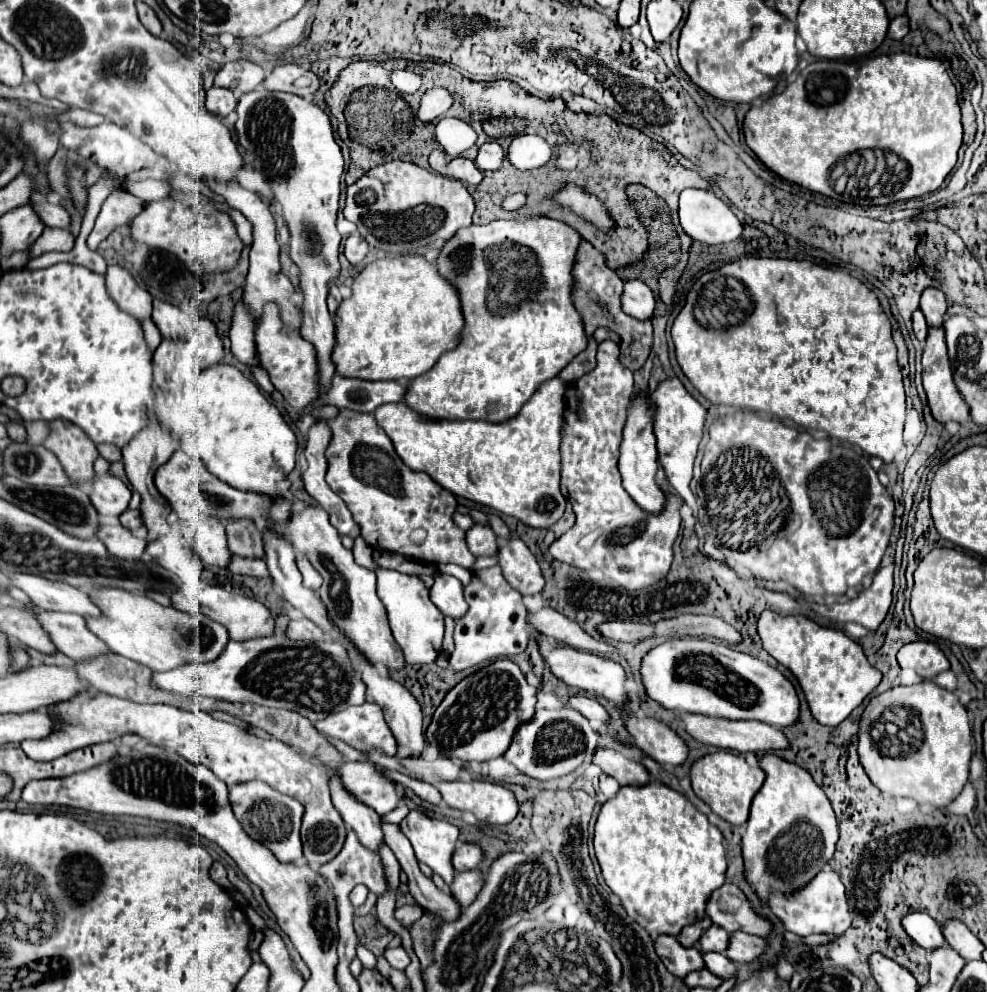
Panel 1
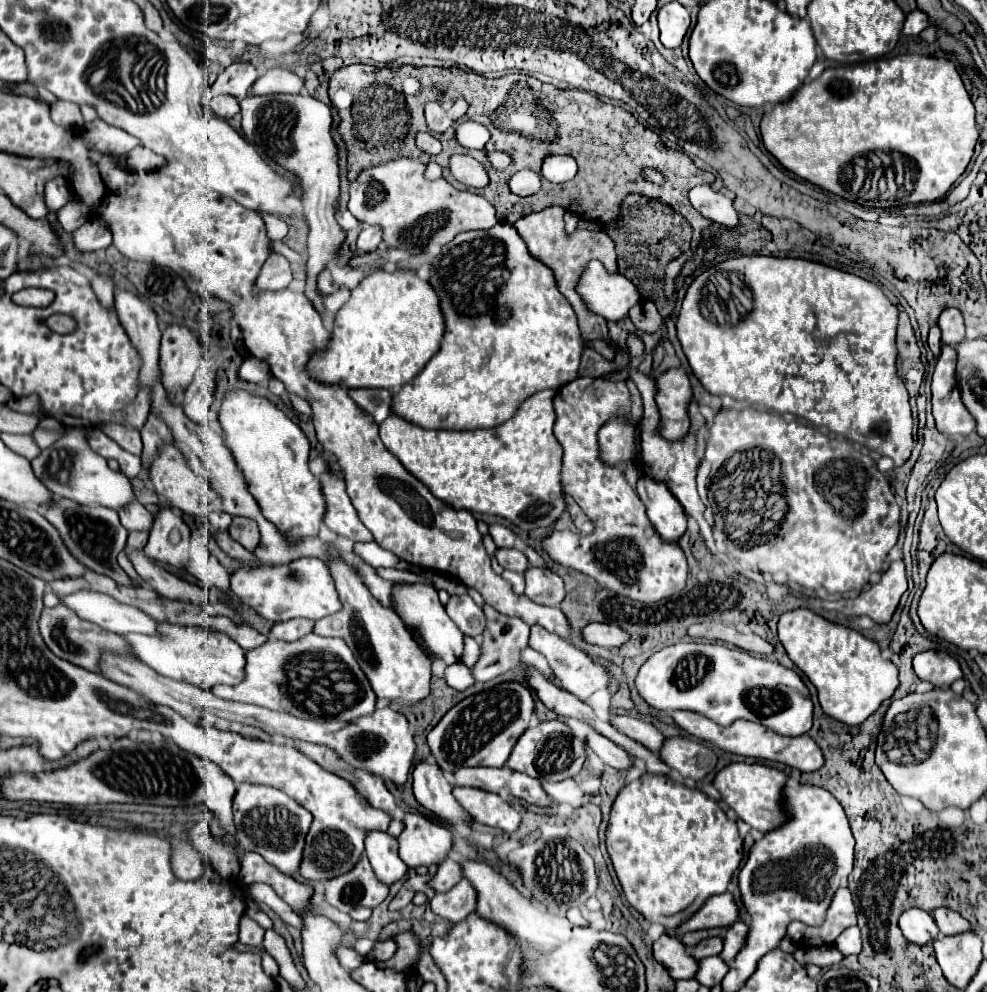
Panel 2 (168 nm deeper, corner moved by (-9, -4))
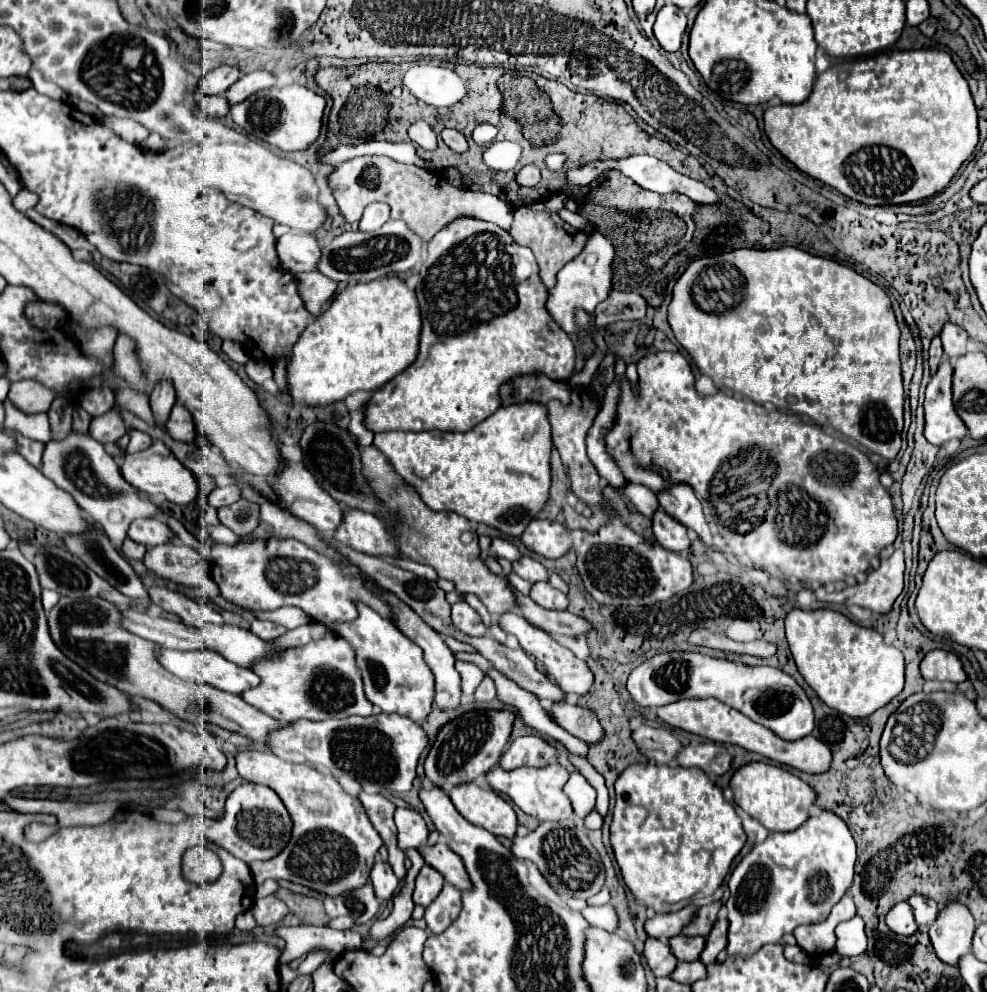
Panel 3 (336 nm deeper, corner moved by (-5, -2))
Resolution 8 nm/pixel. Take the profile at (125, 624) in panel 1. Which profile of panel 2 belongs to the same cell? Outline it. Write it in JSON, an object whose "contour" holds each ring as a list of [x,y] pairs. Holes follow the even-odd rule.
{"contour":[[[161,622],[159,624],[161,636],[143,636],[143,634],[127,634],[125,638],[131,642],[139,660],[151,666],[161,676],[187,682],[199,686],[203,690],[211,690],[217,684],[235,686],[245,678],[245,652],[243,648],[231,640],[223,632],[213,632],[211,628],[185,628],[185,626],[171,626]]]}

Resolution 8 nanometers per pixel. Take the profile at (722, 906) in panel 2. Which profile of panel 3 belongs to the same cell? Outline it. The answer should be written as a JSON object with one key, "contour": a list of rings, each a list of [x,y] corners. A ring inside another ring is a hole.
{"contour":[[[685,906],[679,912],[671,912],[671,914],[657,914],[651,920],[645,922],[645,930],[651,938],[659,938],[663,942],[667,942],[669,938],[681,934],[681,930],[695,918],[697,906]]]}

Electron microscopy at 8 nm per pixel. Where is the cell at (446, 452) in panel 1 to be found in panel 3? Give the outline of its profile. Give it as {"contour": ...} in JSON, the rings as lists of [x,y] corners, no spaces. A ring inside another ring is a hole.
{"contour":[[[535,400],[499,408],[493,416],[469,432],[377,432],[373,444],[389,458],[397,474],[411,484],[431,510],[453,510],[473,522],[499,528],[505,534],[521,536],[527,522],[533,520],[549,500],[551,488],[551,426],[547,408]]]}

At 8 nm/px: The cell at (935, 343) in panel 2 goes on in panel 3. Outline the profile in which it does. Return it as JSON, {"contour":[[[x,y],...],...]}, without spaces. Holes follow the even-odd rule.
{"contour":[[[935,336],[935,338],[931,340],[931,348],[929,348],[929,366],[931,366],[931,374],[937,370],[939,362],[941,362],[941,356],[943,356],[941,340],[939,340],[939,336]]]}

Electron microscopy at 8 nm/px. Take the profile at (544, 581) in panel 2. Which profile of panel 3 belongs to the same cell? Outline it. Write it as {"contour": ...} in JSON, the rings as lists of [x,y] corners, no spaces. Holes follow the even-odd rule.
{"contour":[[[539,582],[531,586],[529,596],[543,608],[551,608],[551,610],[565,610],[567,608],[567,596],[553,588],[549,582]]]}

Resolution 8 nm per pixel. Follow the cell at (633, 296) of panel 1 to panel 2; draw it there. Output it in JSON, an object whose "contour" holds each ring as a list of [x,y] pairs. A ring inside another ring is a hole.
{"contour":[[[591,260],[591,262],[585,266],[585,270],[581,272],[581,278],[579,278],[575,290],[577,290],[577,294],[581,296],[583,304],[587,306],[587,310],[589,310],[591,314],[601,314],[603,318],[615,320],[615,322],[621,320],[623,316],[627,316],[629,308],[631,308],[635,302],[641,300],[639,294],[637,294],[637,288],[635,288],[623,274],[619,274],[619,272],[609,272],[599,260]]]}

